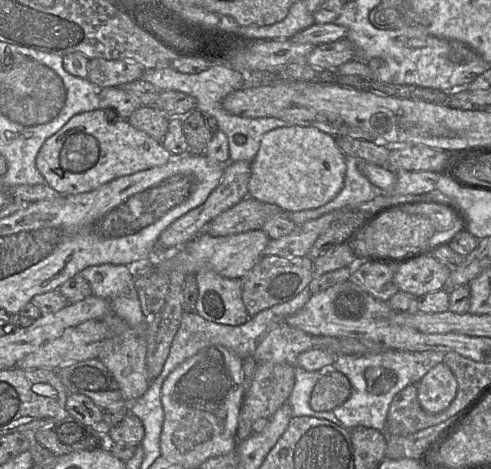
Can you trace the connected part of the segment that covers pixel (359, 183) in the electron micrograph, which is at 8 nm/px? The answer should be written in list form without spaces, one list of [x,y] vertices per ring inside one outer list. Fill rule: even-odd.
[[[346,157],[344,185],[333,200],[316,209],[287,213],[288,218],[300,225],[334,211],[360,208],[373,201],[380,192],[360,173],[358,159],[360,158]]]

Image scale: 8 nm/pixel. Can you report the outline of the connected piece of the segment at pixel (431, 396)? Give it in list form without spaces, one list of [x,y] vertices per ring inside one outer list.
[[[441,362],[431,368],[418,383],[418,399],[424,411],[445,411],[457,395],[458,382],[450,368]]]

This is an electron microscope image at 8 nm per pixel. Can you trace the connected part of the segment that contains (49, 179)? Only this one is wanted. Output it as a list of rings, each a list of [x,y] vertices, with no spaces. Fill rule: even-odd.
[[[96,109],[74,115],[49,137],[36,156],[36,167],[49,187],[61,195],[77,195],[116,178],[162,166],[171,156],[161,142],[134,128],[127,120],[114,112]]]

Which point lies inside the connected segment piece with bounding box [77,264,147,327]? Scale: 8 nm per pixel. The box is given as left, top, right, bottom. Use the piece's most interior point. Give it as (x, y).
(115, 283)

